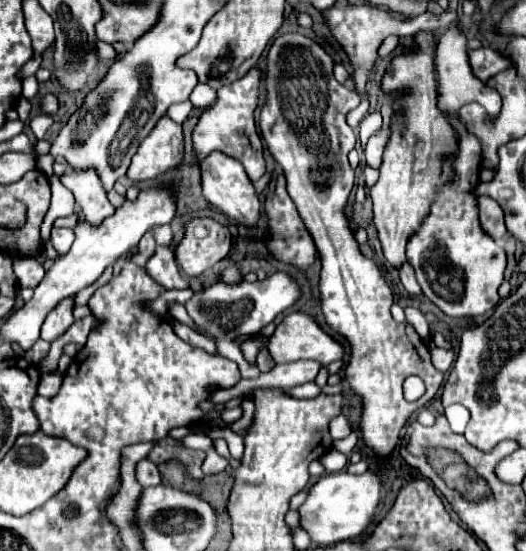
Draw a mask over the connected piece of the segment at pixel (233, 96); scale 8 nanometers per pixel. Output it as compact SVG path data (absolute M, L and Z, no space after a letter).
M255 66L241 80L233 82L233 86L223 86L217 92L215 104L201 114L191 134L195 164L201 164L211 152L223 152L225 156L239 160L253 182L257 182L265 174L263 142L261 136L257 134L255 116L253 116L259 102L259 88L261 88L261 68Z

